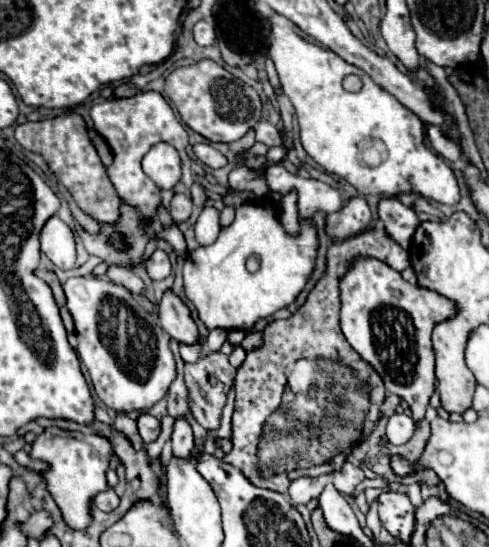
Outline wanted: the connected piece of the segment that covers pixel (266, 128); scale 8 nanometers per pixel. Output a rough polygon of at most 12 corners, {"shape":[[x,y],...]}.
{"shape":[[260,120],[254,126],[256,142],[282,146],[274,124]]}

